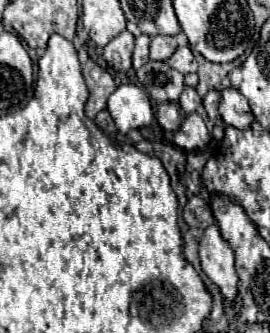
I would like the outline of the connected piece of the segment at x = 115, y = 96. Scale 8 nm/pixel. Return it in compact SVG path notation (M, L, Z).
M135 84L117 86L117 90L107 100L107 110L115 118L115 126L123 134L133 128L149 126L153 120L149 94Z

